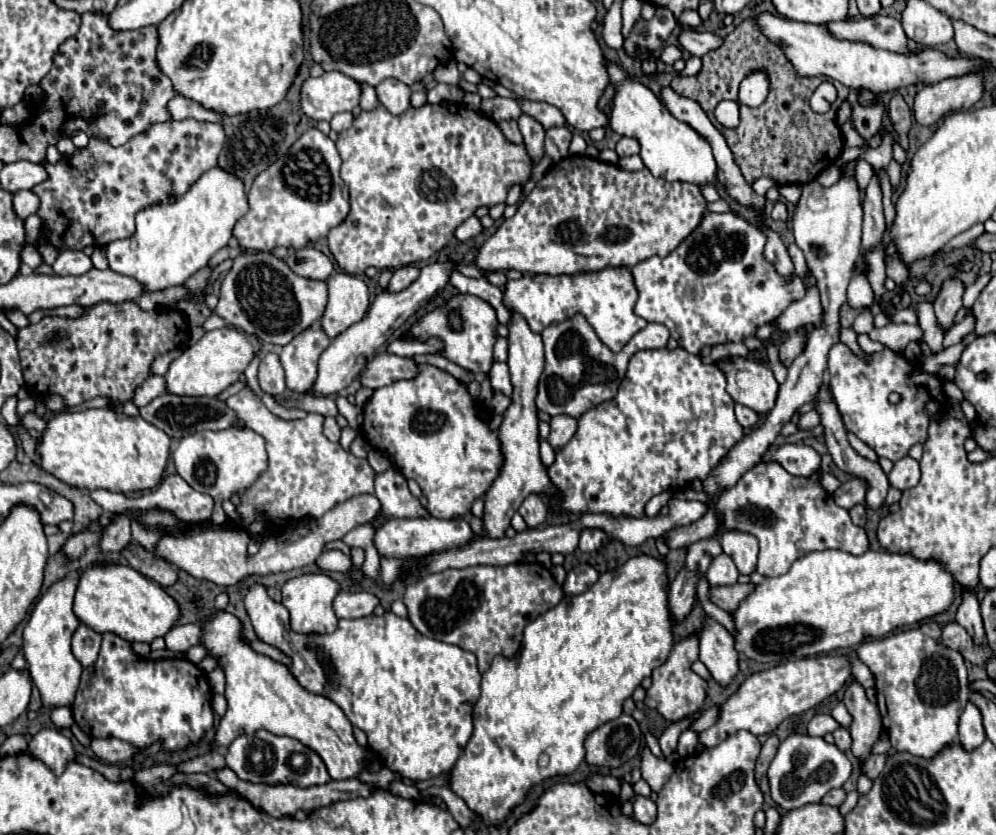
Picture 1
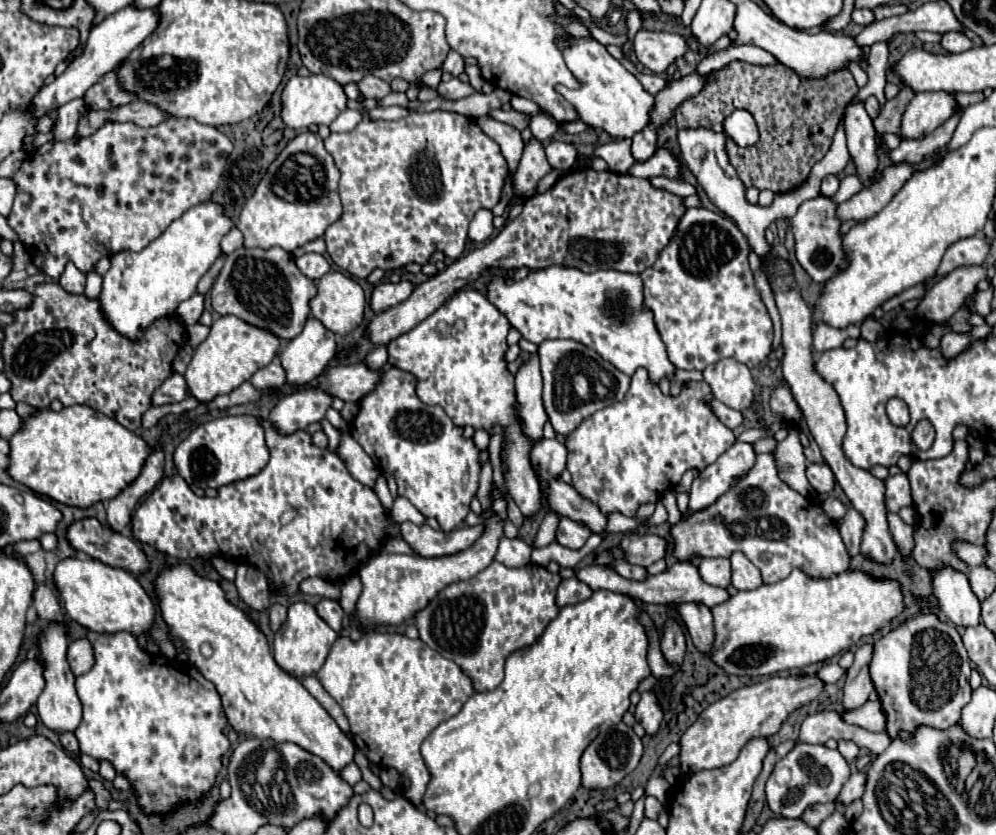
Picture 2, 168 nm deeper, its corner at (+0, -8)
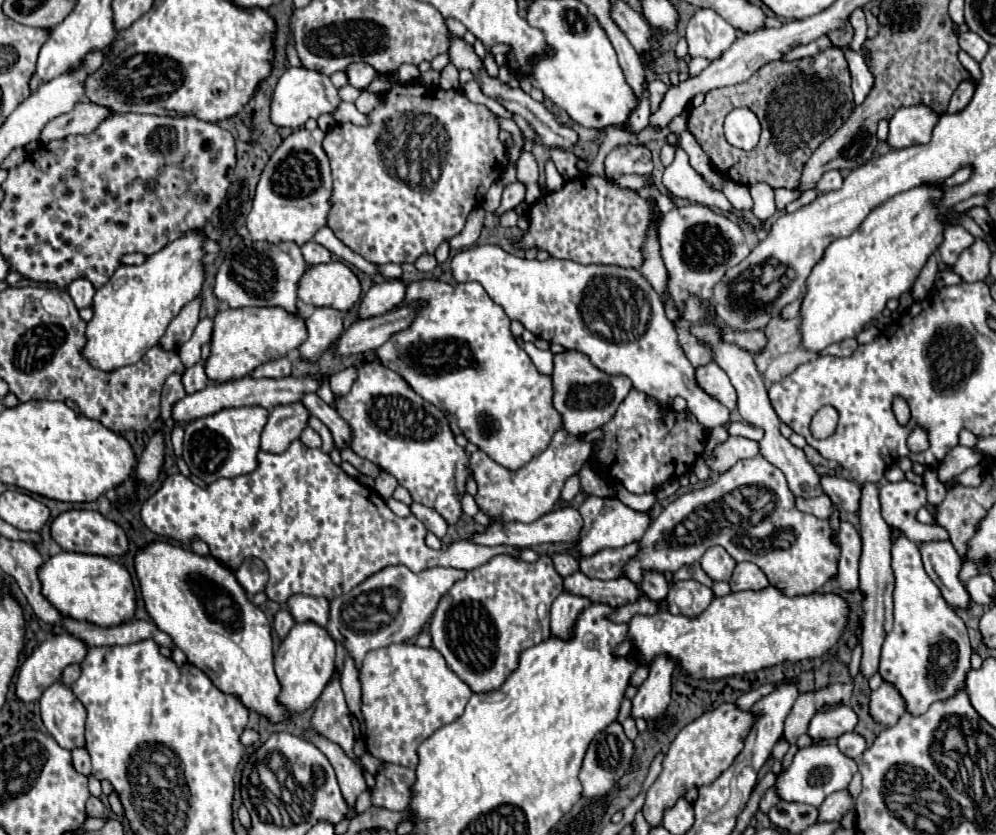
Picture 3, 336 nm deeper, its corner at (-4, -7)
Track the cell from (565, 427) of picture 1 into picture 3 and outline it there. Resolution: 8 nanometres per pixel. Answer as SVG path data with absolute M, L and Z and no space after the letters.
M558 430L552 444L540 456L532 458L526 466L516 472L506 470L504 466L494 462L486 452L476 450L474 454L470 454L472 476L478 484L474 500L480 512L484 512L492 522L534 522L554 508L564 482L590 460L590 454L592 442L568 434L566 430Z

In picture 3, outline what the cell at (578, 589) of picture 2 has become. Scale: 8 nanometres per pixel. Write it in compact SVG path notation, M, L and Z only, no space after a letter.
M562 592L550 610L550 636L562 640L574 638L574 622L578 622L578 614L582 614L586 606L590 606L588 598Z

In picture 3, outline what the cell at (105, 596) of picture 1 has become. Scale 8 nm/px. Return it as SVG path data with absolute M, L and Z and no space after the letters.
M60 552L50 556L38 568L42 596L64 616L86 620L98 626L116 626L134 616L136 592L128 570L108 556Z

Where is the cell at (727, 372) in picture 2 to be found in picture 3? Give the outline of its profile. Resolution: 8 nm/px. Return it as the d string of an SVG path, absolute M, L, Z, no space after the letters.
M708 362L706 366L698 366L694 378L698 382L698 388L702 388L714 400L724 404L728 410L736 408L736 390L730 384L726 372L716 362Z

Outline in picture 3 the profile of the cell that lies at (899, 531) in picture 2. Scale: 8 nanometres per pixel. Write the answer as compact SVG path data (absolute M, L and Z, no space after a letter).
M900 536L894 542L894 546L892 546L892 570L894 570L894 628L886 636L886 642L882 648L880 674L886 682L890 682L898 688L898 692L906 700L908 712L924 714L934 700L948 698L958 688L964 686L966 674L970 670L972 648L970 648L966 624L948 606L948 602L940 594L940 588L926 574L916 542L910 542L906 536Z

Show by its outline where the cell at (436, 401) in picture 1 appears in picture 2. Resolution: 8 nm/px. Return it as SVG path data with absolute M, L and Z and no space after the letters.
M390 367L382 373L382 383L360 401L360 411L352 421L350 435L370 455L378 469L392 471L398 483L398 495L406 497L422 515L434 517L442 531L456 529L470 511L470 501L478 493L480 485L480 449L472 439L464 437L462 427L454 427L452 419L438 405L426 405L416 395L418 379L408 371Z

